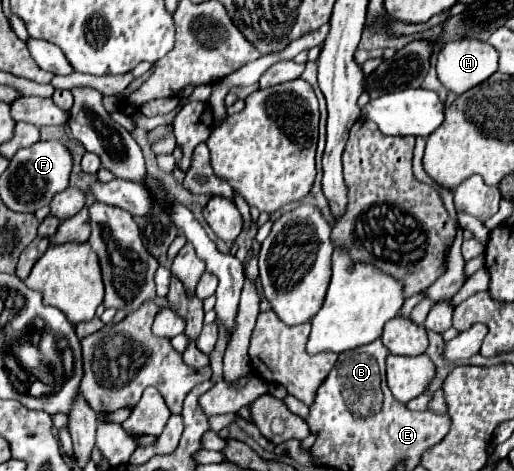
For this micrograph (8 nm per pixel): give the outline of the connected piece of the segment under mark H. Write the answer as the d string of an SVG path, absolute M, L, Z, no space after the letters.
M452 40L438 52L436 72L444 88L462 94L498 70L498 50L480 40Z

